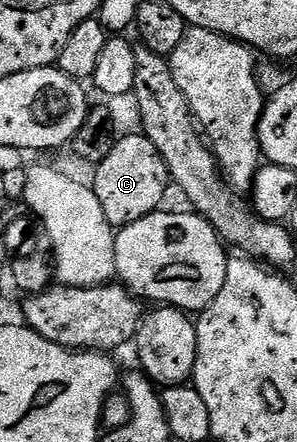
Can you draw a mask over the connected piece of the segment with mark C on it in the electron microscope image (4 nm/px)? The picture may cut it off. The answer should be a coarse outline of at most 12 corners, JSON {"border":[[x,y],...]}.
{"border":[[146,134],[116,141],[93,189],[111,227],[164,205],[169,171]]}

